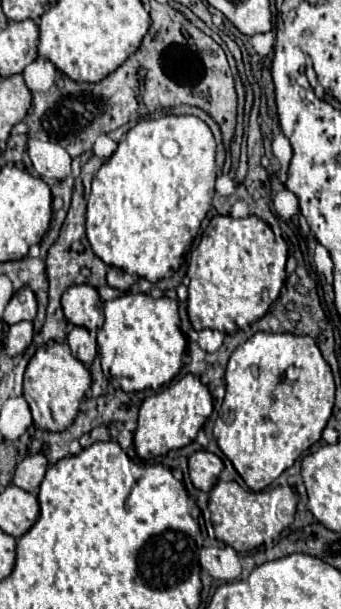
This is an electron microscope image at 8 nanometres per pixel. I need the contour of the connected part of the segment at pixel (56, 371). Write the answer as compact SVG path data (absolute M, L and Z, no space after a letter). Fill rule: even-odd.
M54 342L38 348L24 374L24 398L32 410L34 424L46 432L66 430L74 422L80 400L86 396L90 384L92 376L88 368L72 356L68 344Z

